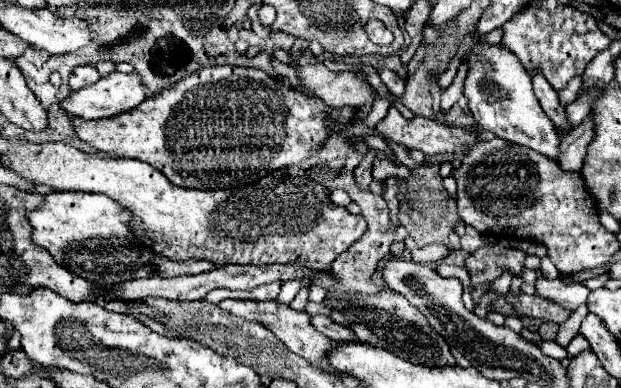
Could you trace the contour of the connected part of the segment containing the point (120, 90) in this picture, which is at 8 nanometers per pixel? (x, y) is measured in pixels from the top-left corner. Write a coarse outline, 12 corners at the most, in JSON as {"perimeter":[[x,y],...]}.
{"perimeter":[[112,72],[72,92],[62,108],[98,120],[146,98],[140,74]]}

